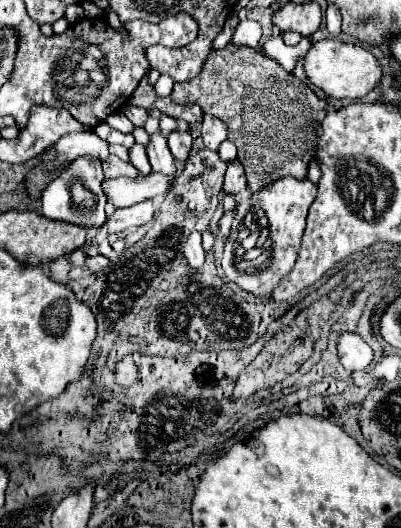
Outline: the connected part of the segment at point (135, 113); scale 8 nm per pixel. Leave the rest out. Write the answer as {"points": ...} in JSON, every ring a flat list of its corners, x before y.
{"points":[[129,105,122,109,124,115,137,127,144,126,147,118,147,111,138,106]]}

